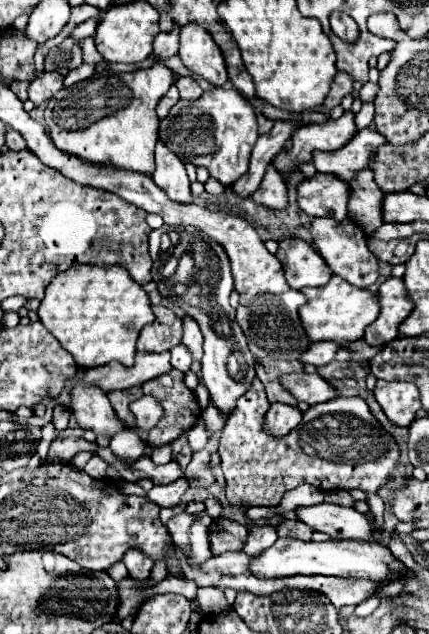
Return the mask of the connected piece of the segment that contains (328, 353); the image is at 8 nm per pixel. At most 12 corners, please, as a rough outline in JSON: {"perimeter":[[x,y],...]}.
{"perimeter":[[314,342],[302,362],[322,366],[342,350],[330,342]]}

